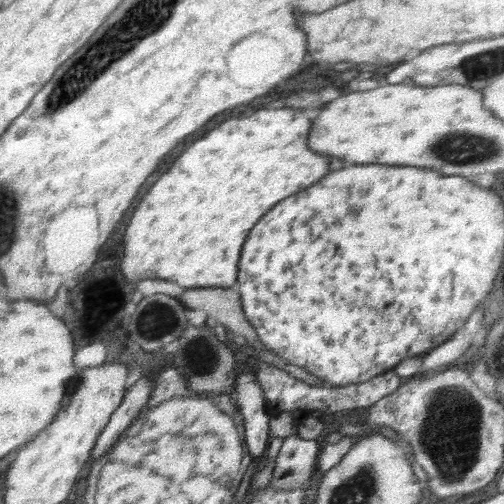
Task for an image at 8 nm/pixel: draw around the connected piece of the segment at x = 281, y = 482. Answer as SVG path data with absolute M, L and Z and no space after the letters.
M298 434L283 438L269 487L285 491L307 490L310 478L317 469L320 451L314 439L302 439Z

